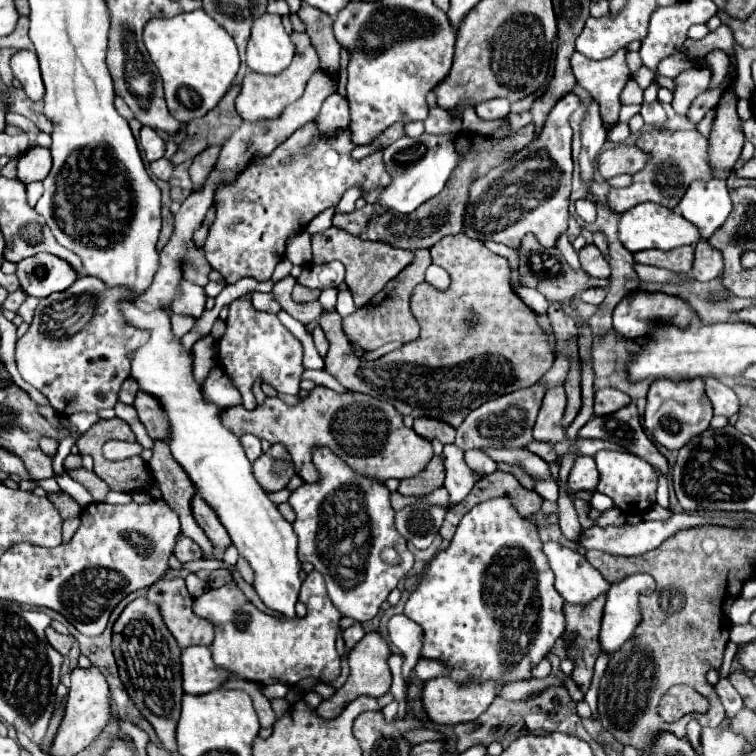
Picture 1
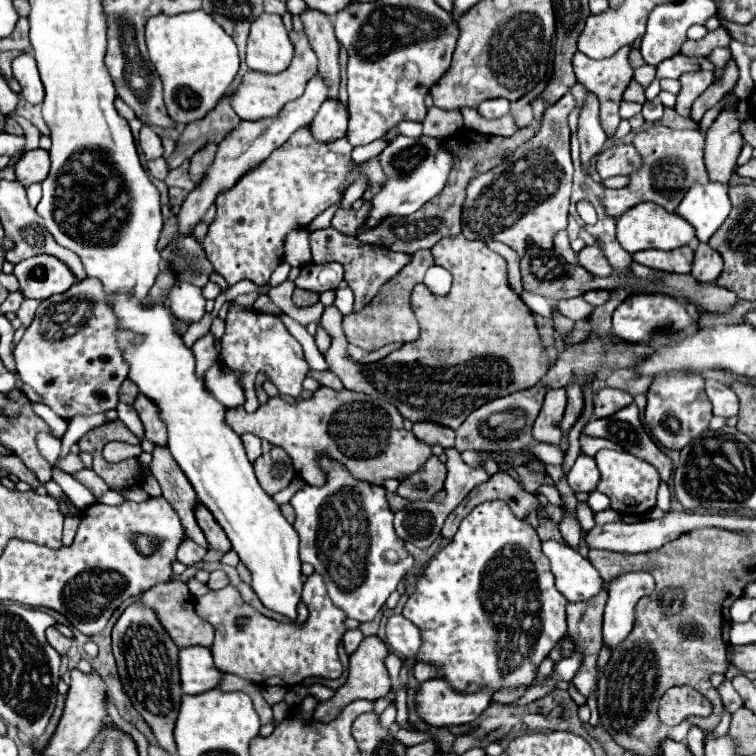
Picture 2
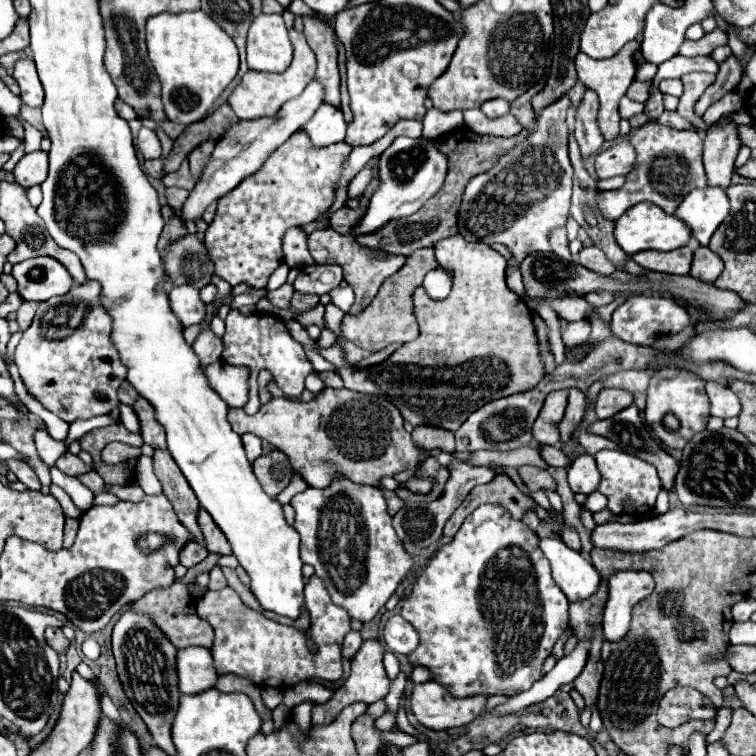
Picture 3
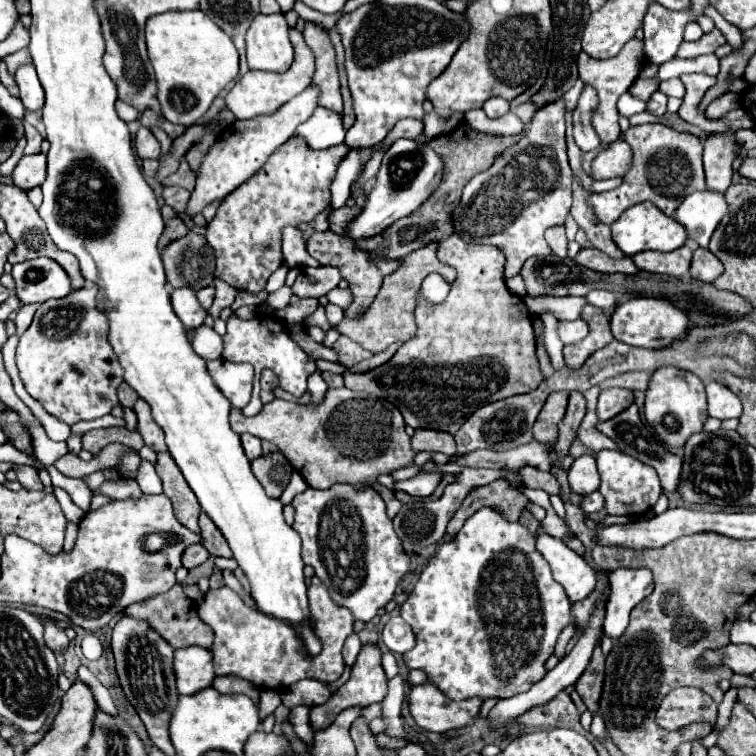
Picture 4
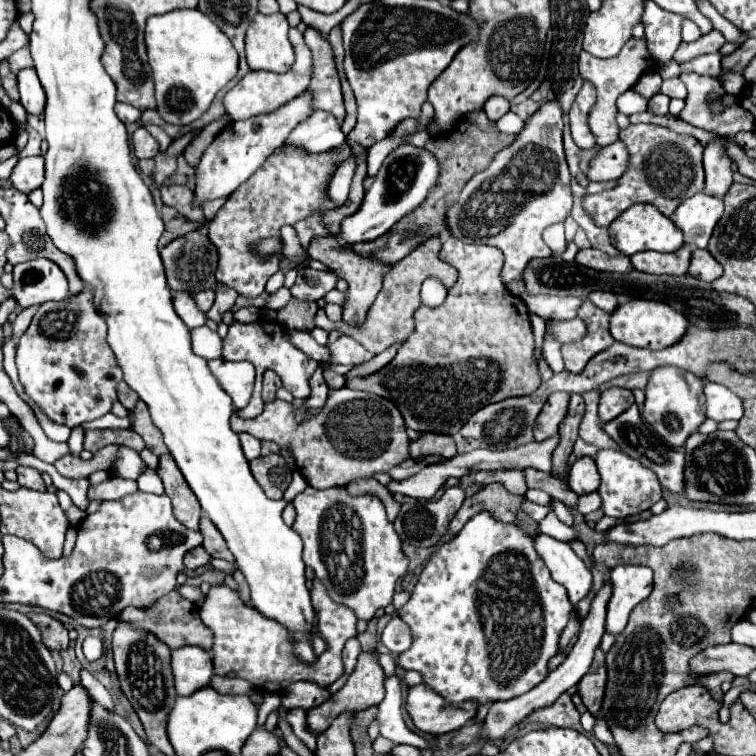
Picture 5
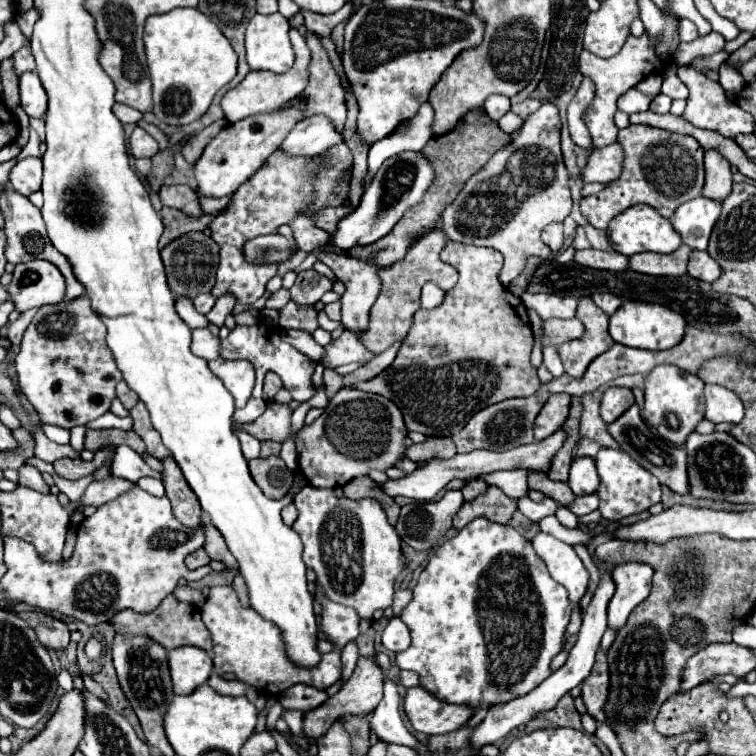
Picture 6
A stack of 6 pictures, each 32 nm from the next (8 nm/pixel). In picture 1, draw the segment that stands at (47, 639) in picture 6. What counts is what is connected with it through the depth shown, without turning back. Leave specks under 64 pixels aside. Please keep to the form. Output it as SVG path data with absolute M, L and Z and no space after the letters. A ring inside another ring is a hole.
M46 628L46 636L48 636L48 642L60 652L60 654L68 654L72 644L74 644L74 636L64 636L64 634L58 634L54 628Z

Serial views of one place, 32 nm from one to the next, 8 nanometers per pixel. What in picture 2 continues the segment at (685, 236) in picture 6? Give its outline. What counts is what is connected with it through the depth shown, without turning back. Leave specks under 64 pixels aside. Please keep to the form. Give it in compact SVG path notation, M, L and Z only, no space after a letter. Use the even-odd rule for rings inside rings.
M708 182L706 186L694 184L676 212L696 228L696 236L700 242L708 242L710 236L722 226L722 222L730 214L728 188L724 184Z

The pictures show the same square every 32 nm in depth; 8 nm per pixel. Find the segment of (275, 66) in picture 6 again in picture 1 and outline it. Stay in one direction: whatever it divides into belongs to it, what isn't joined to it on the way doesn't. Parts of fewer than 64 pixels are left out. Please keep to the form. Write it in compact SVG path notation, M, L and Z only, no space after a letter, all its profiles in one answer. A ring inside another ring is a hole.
M264 14L252 26L246 64L260 74L280 74L294 58L294 44L278 14Z

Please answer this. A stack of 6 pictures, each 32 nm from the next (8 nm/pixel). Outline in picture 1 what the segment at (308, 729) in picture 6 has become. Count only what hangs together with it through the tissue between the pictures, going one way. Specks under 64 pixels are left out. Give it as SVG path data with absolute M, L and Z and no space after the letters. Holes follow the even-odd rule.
M376 630L366 632L364 638L360 640L360 644L356 644L356 648L352 648L352 652L350 652L350 656L348 656L348 658L350 658L350 676L348 676L346 684L344 684L342 688L338 688L332 698L324 700L324 702L316 708L316 712L318 712L322 718L332 720L332 718L336 718L336 716L342 712L342 708L344 708L348 702L352 702L354 698L358 698L358 696L362 696L362 694L376 696L376 698L384 696L384 694L390 690L390 684L392 684L392 674L390 674L390 668L388 668L388 658L390 658L390 654L392 654L392 650L390 650L388 642L382 638L380 632L376 632Z

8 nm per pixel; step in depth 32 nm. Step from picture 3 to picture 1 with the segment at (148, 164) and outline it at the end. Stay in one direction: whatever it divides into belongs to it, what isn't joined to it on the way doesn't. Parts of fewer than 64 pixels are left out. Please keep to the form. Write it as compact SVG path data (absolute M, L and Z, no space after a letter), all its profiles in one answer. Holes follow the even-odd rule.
M160 158L160 160L152 162L150 168L152 168L154 176L160 178L160 180L170 180L170 176L172 176L172 172L174 172L174 164L172 164L170 160L166 160L166 158Z

